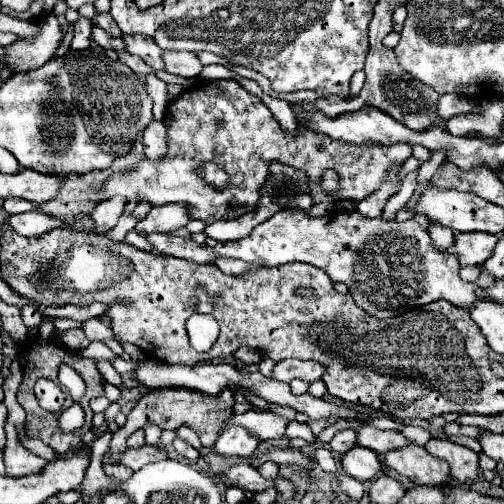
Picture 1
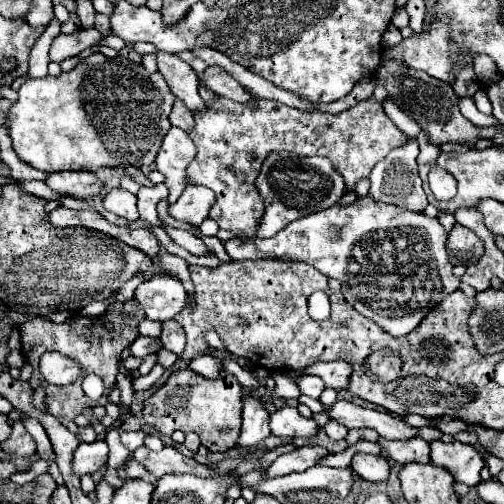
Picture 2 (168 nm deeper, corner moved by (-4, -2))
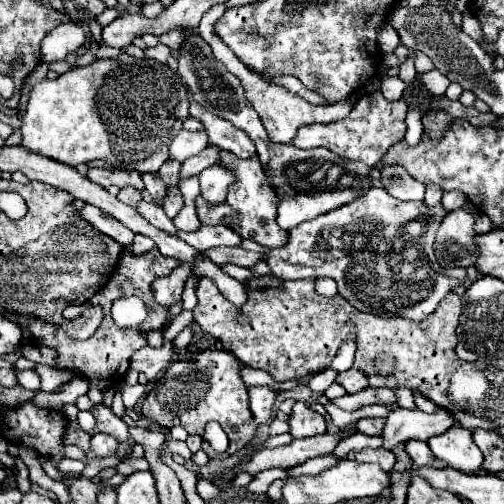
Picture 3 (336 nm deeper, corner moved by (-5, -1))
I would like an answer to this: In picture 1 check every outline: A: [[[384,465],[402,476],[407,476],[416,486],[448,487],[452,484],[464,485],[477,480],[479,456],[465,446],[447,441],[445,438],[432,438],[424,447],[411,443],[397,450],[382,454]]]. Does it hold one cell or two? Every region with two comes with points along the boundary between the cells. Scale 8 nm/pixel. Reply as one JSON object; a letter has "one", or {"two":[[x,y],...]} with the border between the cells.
{"A":{"two":[[424,446],[431,454],[443,459],[449,465],[449,476],[453,483]]}}

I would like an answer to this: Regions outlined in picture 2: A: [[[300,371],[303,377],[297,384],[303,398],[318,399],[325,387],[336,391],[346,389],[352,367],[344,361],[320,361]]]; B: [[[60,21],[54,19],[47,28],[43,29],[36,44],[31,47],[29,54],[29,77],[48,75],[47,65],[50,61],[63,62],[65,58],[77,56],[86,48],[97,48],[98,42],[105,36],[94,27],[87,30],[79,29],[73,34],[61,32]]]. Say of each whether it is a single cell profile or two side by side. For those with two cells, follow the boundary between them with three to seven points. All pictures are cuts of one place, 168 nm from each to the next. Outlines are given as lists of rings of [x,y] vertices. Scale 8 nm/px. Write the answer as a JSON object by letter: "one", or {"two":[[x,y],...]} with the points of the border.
{"A":{"two":[[303,376],[316,375],[326,386]]},"B":{"two":[[61,32],[51,41],[48,50],[50,60]]}}

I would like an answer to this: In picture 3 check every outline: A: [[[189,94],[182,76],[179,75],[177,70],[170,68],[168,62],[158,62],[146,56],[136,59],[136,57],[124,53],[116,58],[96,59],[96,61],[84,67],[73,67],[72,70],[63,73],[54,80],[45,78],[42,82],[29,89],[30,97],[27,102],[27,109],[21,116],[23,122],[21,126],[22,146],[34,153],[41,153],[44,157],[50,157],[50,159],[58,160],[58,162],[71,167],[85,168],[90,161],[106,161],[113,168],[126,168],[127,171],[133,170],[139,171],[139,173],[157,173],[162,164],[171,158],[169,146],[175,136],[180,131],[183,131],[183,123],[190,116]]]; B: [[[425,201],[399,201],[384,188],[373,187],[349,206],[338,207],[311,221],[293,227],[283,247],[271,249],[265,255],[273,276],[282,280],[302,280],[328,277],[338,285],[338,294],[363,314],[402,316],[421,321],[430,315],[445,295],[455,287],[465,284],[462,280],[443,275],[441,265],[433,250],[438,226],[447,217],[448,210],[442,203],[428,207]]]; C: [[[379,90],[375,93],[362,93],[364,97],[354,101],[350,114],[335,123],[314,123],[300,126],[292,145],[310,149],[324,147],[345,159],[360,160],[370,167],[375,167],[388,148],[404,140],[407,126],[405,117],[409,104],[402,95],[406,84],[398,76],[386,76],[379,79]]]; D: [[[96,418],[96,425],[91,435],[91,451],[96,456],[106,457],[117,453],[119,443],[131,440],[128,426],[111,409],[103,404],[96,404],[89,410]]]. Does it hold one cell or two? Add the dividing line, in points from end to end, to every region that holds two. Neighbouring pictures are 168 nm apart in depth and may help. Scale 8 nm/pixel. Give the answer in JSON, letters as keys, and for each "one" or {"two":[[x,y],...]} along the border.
{"A":"one","B":"one","C":{"two":[[379,89],[390,100],[401,98]]},"D":{"two":[[94,432],[106,432],[119,442]]}}

